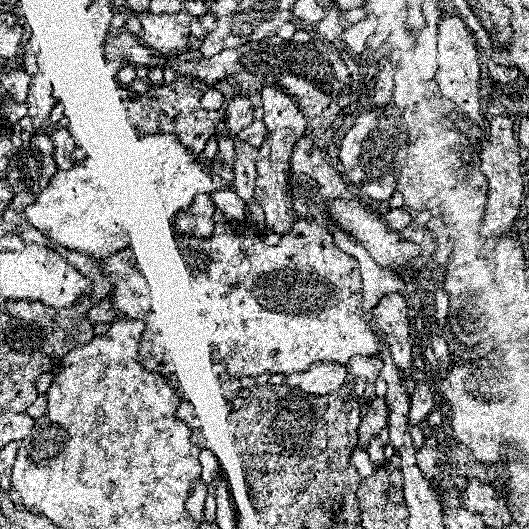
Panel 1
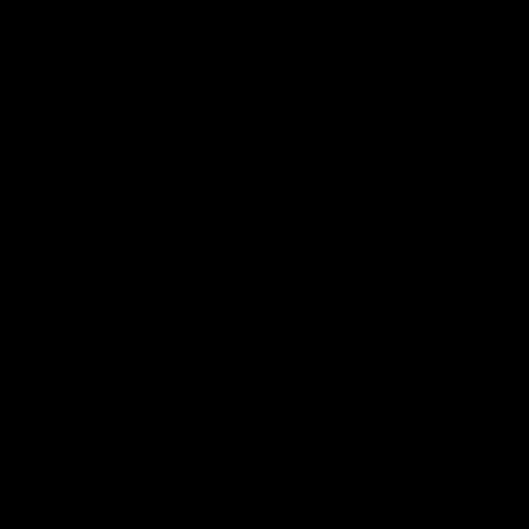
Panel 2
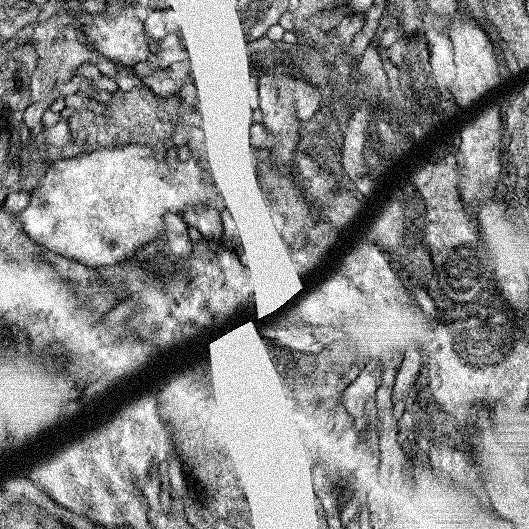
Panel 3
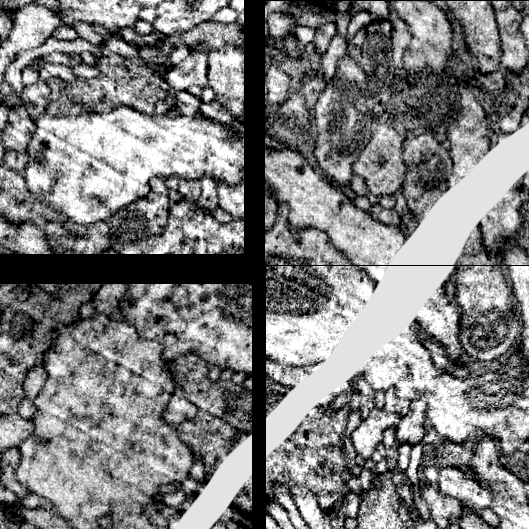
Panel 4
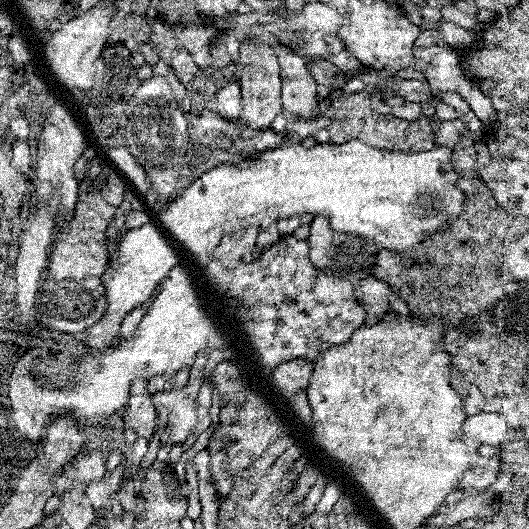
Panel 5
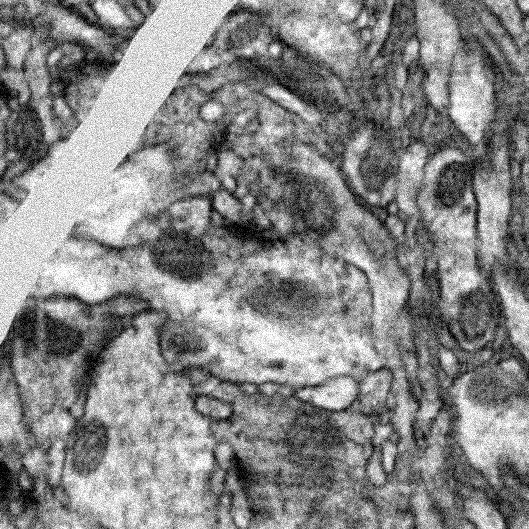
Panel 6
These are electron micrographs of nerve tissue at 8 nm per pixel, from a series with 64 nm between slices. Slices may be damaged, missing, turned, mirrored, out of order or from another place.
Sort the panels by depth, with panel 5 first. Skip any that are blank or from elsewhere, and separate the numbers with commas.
5, 4, 3, 1, 6

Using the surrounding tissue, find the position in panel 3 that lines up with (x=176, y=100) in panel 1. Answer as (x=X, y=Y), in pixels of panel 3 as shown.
(x=131, y=110)

